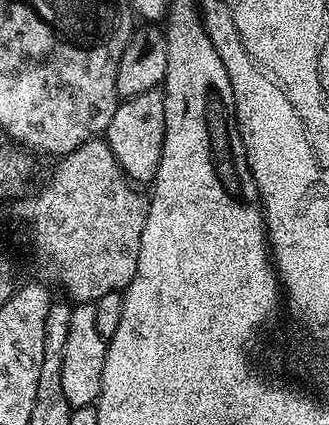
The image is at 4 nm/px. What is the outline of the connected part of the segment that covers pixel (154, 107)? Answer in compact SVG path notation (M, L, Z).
M159 89L135 94L132 99L123 99L113 113L113 121L109 121L105 132L105 142L109 145L113 157L117 157L123 172L136 184L147 185L154 180L161 161L164 141L165 101L162 90Z

